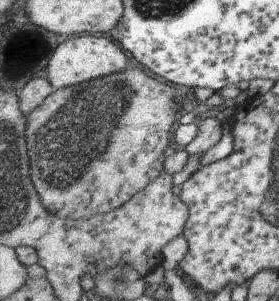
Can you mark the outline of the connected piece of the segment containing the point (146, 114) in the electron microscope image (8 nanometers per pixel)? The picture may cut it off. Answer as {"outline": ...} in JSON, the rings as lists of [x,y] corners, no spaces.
{"outline":[[[126,68],[124,71],[112,73],[110,75],[99,77],[72,87],[56,89],[55,92],[42,104],[28,115],[28,138],[29,156],[32,156],[33,180],[36,178],[36,188],[39,196],[42,198],[43,206],[50,212],[60,216],[62,219],[69,218],[71,221],[82,221],[93,218],[95,215],[108,213],[124,207],[130,200],[135,199],[137,195],[150,184],[153,184],[161,175],[164,174],[164,160],[168,156],[166,148],[173,145],[174,132],[178,127],[178,120],[181,116],[177,97],[178,90],[162,82],[154,76],[148,76],[144,70],[132,70]]]}

